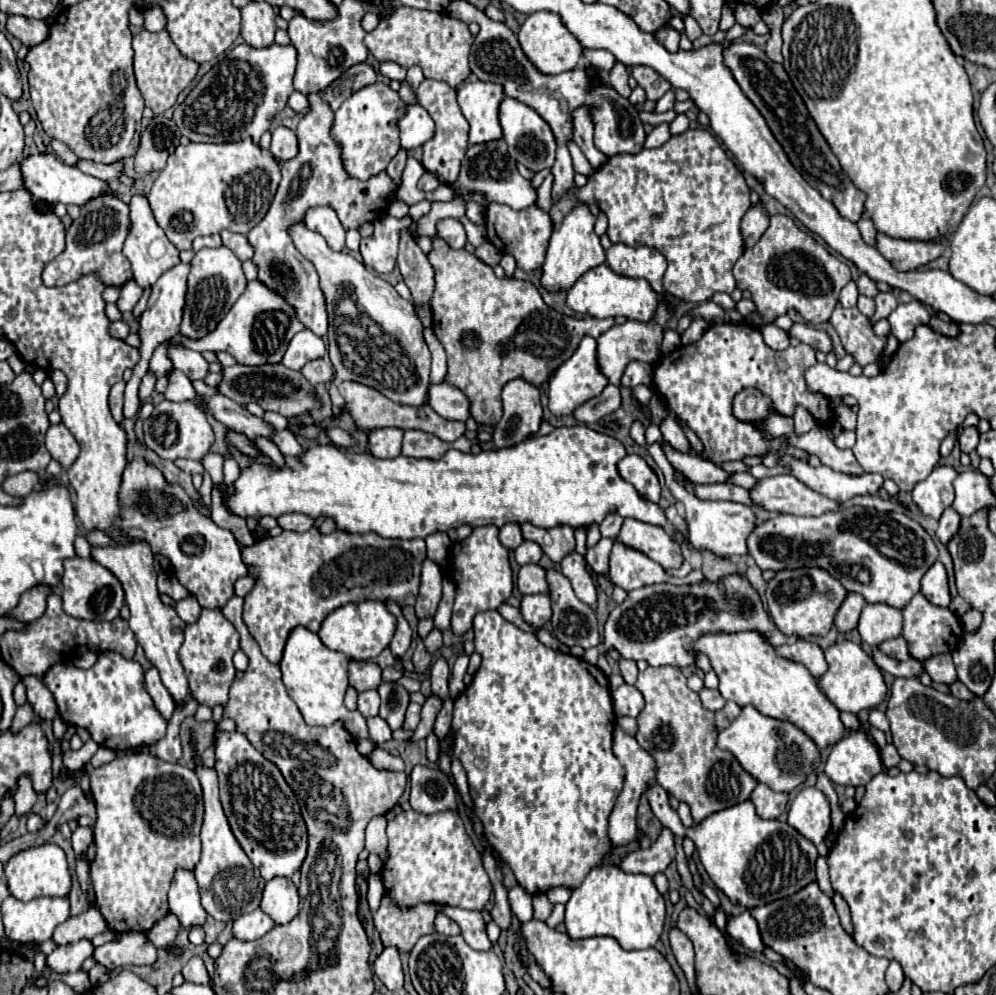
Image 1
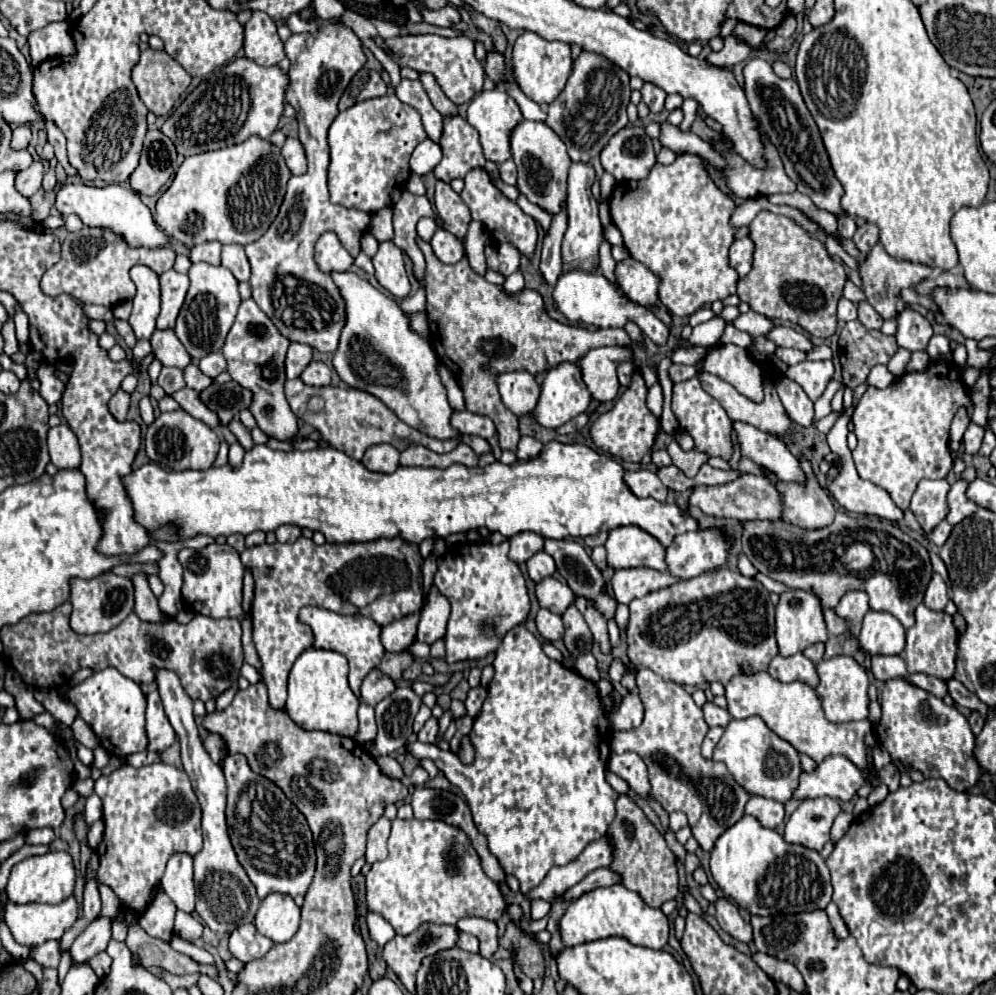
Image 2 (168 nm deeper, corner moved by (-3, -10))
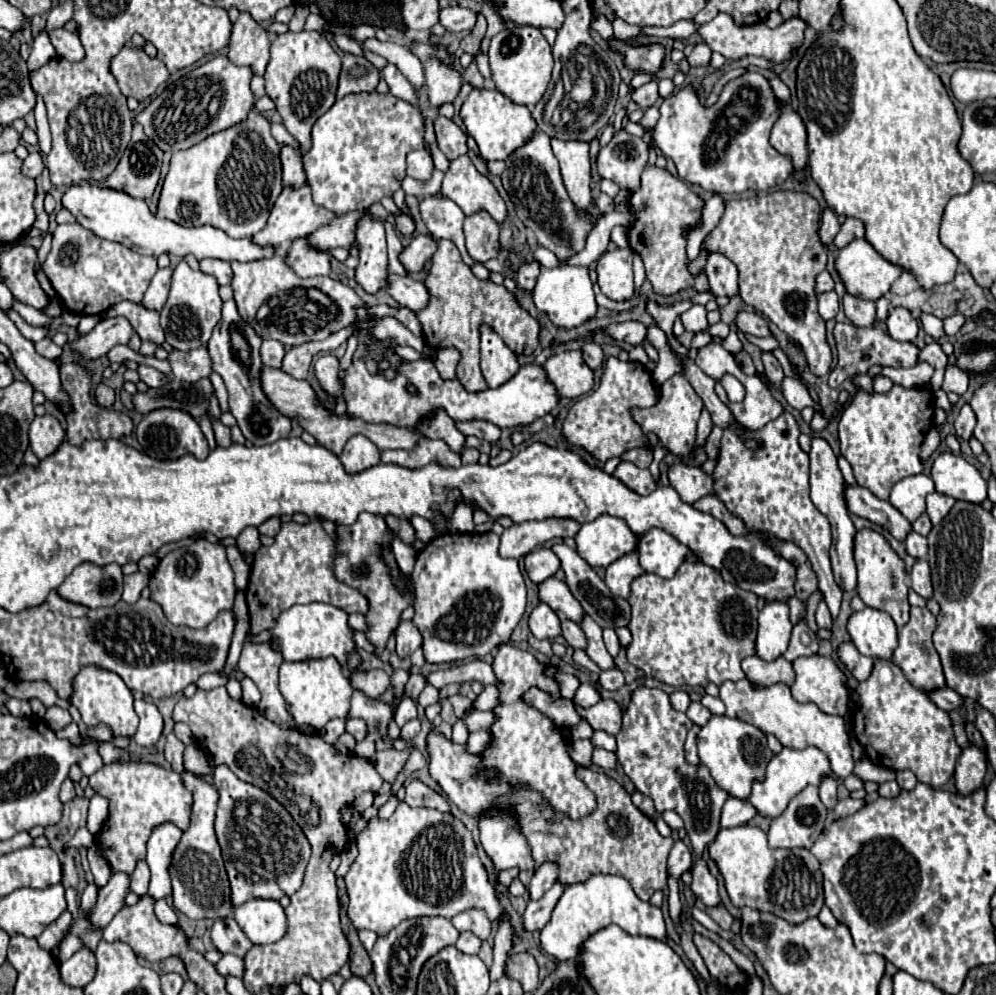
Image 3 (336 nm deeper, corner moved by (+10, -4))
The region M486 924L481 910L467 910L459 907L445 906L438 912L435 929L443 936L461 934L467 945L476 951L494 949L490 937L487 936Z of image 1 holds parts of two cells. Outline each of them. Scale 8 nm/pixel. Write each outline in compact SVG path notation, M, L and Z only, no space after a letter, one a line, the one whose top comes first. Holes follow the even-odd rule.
M445 906L441 911L452 921L458 923L461 935L467 945L476 951L489 951L494 949L490 937L487 936L486 924L481 910L467 910L459 907Z
M442 911L438 912L438 916L435 919L435 929L437 933L441 933L443 936L456 936L461 934L458 923L449 919Z

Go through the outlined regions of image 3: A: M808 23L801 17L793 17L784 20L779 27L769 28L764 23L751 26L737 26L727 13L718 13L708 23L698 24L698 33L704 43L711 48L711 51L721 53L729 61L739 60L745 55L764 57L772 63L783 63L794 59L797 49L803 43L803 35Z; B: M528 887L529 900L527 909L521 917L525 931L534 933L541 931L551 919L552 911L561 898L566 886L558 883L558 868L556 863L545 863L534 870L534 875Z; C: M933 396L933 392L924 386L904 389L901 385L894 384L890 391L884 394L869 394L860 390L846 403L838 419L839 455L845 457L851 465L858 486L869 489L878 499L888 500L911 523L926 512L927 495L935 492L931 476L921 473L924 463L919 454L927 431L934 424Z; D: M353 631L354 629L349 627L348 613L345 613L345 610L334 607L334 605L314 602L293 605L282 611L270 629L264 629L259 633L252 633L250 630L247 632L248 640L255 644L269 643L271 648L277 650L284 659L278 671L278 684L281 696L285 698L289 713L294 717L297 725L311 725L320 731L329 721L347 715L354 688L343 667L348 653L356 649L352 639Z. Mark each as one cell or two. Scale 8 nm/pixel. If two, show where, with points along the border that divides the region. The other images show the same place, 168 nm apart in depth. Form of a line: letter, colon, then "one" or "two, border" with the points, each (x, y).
A: one
B: two, border (556, 882), (539, 898), (531, 900)
C: two, border (920, 473), (901, 478), (890, 489), (888, 499)
D: two, border (284, 662), (332, 656), (342, 667)

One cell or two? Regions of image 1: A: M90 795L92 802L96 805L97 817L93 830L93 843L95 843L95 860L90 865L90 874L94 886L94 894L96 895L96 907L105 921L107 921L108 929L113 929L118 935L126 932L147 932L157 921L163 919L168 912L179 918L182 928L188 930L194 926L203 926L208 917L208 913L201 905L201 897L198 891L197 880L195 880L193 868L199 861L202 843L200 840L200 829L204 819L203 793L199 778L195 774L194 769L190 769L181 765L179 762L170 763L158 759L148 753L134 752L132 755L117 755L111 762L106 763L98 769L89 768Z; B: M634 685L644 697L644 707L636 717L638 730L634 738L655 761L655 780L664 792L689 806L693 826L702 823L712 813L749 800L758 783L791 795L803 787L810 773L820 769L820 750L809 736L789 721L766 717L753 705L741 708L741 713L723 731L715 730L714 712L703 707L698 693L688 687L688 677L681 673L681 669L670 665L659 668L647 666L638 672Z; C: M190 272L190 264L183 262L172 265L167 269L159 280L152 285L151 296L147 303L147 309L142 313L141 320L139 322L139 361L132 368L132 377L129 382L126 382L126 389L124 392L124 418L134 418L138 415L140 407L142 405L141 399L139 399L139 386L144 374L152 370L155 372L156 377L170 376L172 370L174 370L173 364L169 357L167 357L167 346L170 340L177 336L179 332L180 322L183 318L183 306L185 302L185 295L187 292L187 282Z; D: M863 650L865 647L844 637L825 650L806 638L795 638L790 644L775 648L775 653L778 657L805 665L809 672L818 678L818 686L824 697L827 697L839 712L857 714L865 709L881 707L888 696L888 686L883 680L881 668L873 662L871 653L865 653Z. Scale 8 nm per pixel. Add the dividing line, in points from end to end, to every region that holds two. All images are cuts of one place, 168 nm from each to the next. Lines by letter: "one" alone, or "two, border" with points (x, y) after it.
A: two, border (191, 870), (179, 867), (171, 875), (167, 890), (169, 911)
B: two, border (718, 732), (715, 743), (728, 751), (758, 782)
C: two, border (168, 342), (164, 341), (153, 352), (149, 360), (150, 369)
D: two, border (824, 650), (823, 656), (827, 667), (818, 678)

